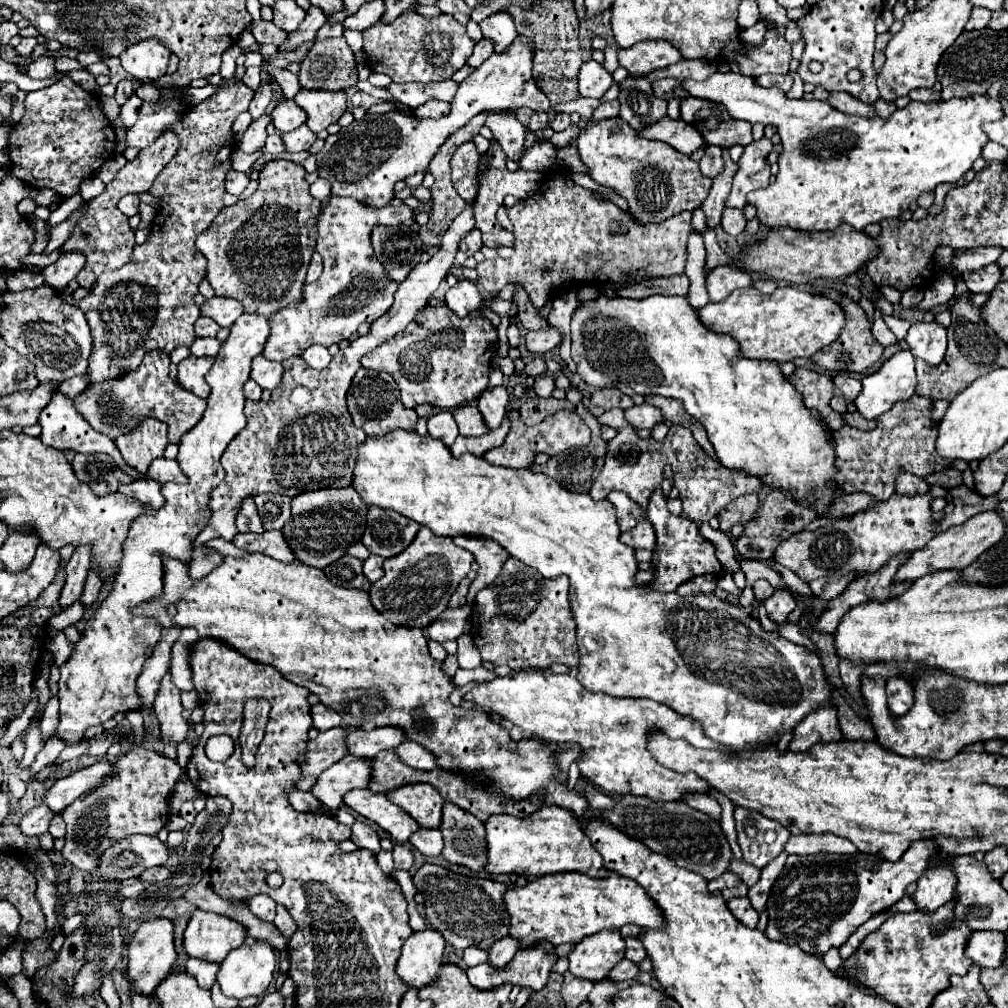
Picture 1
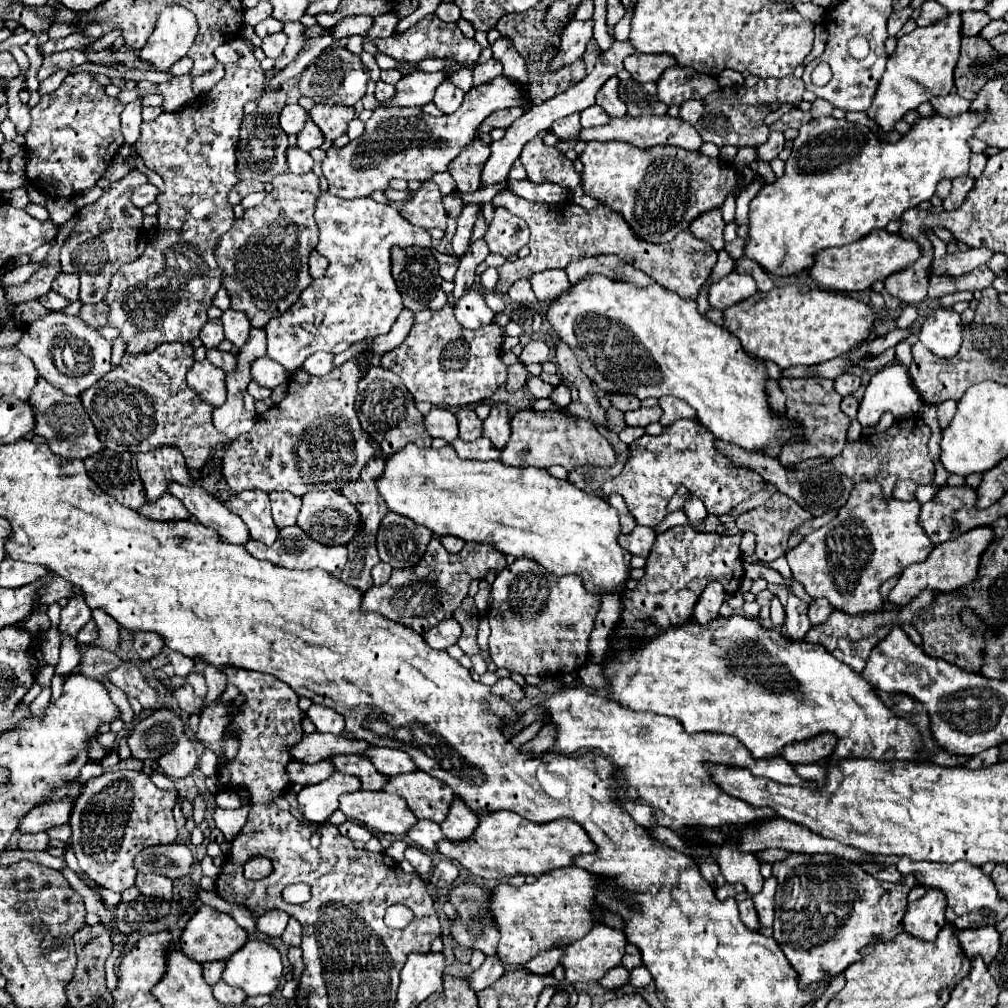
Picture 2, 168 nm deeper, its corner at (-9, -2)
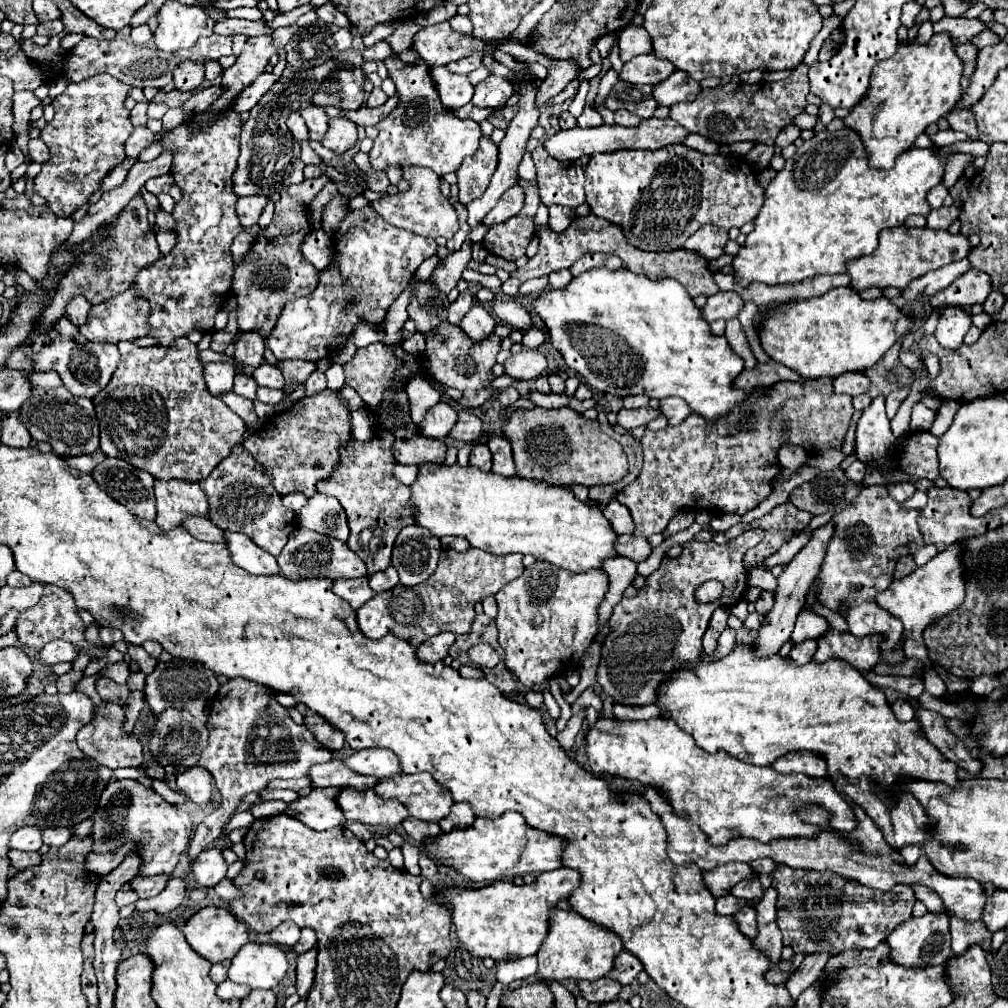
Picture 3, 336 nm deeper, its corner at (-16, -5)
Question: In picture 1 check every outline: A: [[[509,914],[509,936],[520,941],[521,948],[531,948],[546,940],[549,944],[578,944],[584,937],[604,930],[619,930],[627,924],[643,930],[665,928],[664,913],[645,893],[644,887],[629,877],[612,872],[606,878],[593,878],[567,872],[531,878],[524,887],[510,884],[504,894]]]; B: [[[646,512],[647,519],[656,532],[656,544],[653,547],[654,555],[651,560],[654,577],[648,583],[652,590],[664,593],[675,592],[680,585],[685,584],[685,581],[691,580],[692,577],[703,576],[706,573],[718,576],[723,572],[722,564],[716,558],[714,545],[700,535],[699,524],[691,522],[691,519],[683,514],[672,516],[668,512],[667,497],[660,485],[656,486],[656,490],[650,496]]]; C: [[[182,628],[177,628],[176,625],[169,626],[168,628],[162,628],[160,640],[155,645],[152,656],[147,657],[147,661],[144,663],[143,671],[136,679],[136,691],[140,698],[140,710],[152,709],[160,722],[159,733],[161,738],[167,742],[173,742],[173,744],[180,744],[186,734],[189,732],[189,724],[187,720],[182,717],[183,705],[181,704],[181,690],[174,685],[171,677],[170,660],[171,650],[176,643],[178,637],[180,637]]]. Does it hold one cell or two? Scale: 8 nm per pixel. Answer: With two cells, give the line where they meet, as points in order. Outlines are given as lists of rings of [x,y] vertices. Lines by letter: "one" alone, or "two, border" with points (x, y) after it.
A: one
B: one
C: two, border (168, 669), (159, 682), (152, 702), (153, 707)

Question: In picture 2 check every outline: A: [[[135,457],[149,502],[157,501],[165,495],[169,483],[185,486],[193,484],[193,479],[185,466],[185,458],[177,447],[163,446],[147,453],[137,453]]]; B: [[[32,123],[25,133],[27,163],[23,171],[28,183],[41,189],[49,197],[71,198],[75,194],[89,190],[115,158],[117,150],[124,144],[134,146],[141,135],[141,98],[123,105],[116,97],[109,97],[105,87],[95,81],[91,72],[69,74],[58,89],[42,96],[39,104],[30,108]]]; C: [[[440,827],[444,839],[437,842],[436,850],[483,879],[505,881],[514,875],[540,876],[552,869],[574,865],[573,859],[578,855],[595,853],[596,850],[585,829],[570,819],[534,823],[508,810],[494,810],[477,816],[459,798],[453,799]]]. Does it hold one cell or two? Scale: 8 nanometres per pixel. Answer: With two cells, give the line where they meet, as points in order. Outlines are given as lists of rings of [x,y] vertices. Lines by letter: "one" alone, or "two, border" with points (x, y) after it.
A: one
B: two, border (125, 105), (119, 115), (119, 130), (124, 143)
C: two, border (479, 816), (478, 823), (469, 837), (462, 841), (444, 838)

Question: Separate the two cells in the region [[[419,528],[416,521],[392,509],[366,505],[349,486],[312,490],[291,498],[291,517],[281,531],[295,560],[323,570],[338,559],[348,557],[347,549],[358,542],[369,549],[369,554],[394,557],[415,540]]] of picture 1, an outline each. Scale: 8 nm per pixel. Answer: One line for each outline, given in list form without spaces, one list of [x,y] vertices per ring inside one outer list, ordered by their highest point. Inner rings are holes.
[[[352,486],[328,487],[300,493],[291,498],[291,517],[281,531],[295,560],[323,570],[338,559],[348,557],[347,549],[361,542],[368,508]]]
[[[369,506],[361,543],[369,549],[369,554],[394,557],[415,540],[419,528],[416,521],[392,509]]]

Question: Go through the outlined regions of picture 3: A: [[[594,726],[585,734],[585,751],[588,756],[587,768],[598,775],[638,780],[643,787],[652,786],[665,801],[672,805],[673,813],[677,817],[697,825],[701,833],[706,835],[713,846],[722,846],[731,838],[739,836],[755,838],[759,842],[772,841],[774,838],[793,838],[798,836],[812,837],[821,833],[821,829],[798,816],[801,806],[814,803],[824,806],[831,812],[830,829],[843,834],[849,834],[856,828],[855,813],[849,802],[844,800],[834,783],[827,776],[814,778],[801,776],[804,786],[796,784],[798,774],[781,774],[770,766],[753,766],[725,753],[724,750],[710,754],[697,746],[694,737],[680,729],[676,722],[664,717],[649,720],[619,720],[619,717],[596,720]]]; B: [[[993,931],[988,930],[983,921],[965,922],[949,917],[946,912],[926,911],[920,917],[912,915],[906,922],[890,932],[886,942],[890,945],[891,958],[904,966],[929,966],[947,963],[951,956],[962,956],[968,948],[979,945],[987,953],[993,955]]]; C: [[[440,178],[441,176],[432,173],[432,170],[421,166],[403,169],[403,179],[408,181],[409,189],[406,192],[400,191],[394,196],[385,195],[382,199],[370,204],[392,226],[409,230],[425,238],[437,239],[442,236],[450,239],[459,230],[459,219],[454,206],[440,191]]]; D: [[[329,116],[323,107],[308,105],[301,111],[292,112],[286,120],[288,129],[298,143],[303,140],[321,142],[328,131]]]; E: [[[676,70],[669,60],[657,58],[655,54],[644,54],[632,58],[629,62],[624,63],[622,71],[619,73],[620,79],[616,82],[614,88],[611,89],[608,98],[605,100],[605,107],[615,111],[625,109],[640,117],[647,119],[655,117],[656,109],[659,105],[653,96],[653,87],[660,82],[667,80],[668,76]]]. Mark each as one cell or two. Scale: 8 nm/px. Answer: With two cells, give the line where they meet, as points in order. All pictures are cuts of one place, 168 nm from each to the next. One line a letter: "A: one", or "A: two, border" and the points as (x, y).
A: one
B: two, border (949, 917), (950, 948), (953, 954)
C: one
D: two, border (300, 111), (301, 118), (308, 130), (309, 139)
E: two, border (619, 80), (623, 79), (631, 83), (646, 83), (652, 87)

